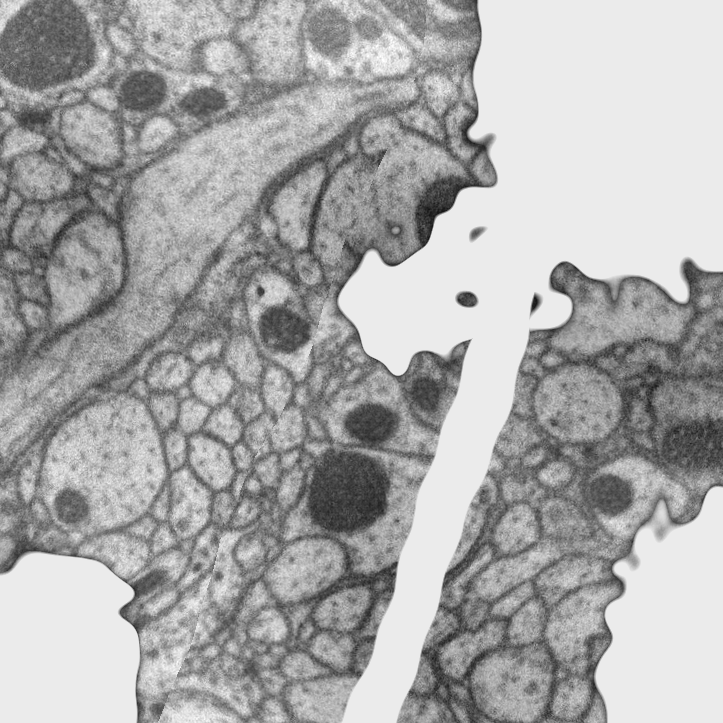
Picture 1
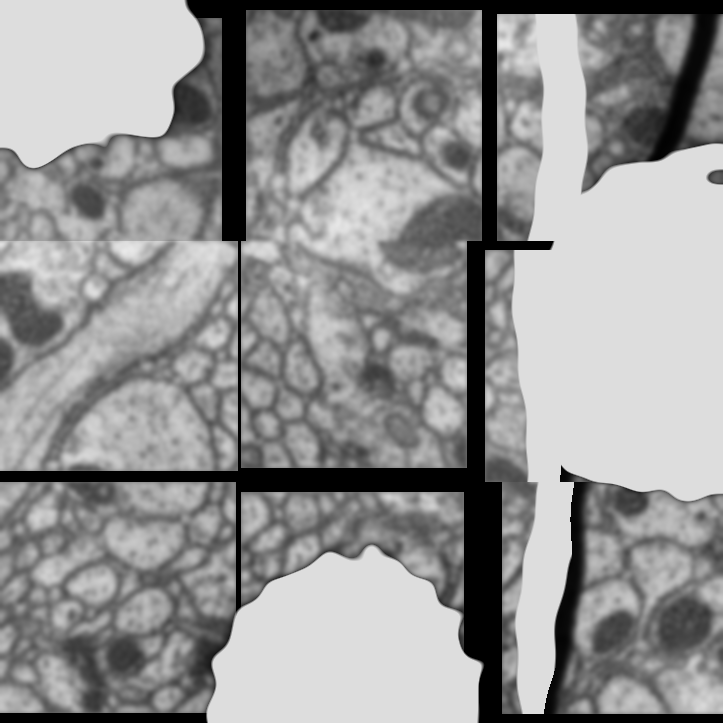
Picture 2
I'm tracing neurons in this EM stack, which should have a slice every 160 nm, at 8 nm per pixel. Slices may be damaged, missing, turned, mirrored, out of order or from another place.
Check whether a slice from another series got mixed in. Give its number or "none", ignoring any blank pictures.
none

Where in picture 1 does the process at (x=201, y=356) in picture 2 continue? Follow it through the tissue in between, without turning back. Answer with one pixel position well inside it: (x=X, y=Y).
(x=164, y=407)

